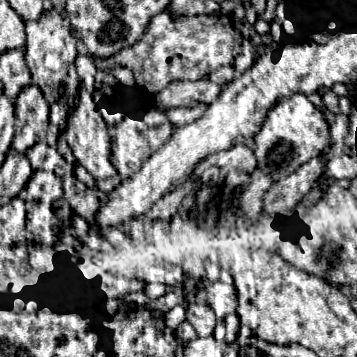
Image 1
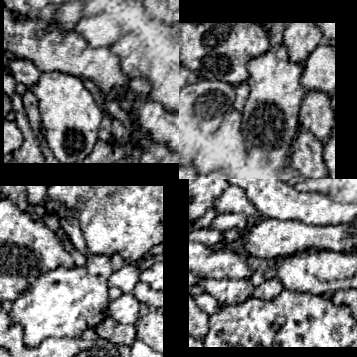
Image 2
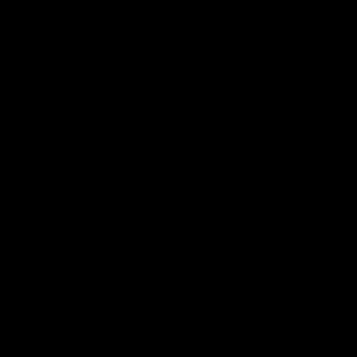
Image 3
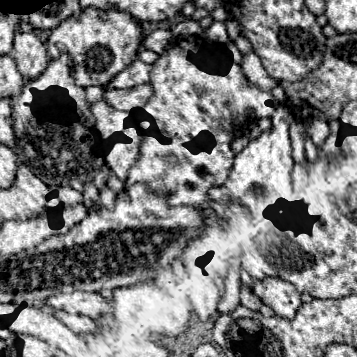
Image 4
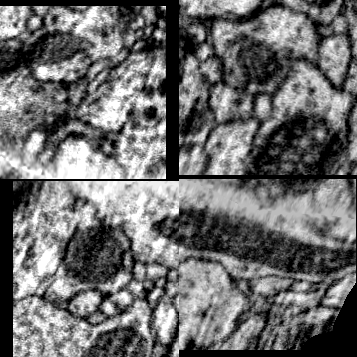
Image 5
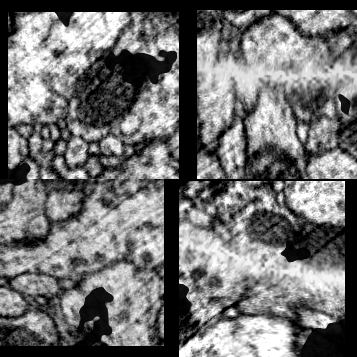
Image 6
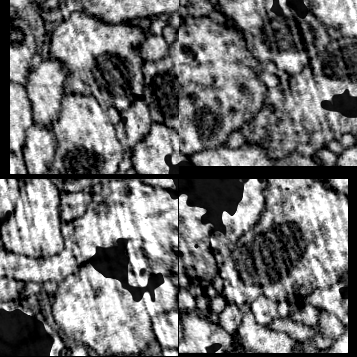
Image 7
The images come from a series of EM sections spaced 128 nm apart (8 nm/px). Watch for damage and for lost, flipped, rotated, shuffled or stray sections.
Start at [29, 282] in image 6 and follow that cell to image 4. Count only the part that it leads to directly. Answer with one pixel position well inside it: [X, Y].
[81, 303]

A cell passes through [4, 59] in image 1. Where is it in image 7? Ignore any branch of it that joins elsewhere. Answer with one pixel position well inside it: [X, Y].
[38, 152]

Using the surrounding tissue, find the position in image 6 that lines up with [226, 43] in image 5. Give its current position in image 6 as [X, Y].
[317, 54]

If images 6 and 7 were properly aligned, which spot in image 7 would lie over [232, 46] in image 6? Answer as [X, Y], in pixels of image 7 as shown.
[47, 41]

